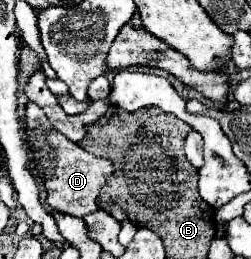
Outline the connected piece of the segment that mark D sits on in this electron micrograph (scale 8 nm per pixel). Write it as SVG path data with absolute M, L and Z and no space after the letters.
M31 101L27 103L25 123L27 123L27 137L35 157L35 165L37 165L39 177L43 179L43 187L47 189L49 207L53 211L61 211L73 217L85 217L87 213L97 211L99 189L101 185L107 183L107 177L111 177L113 173L111 161L95 157L85 149L81 149L77 143L67 141L67 137L55 131L55 127L51 125L43 109Z

